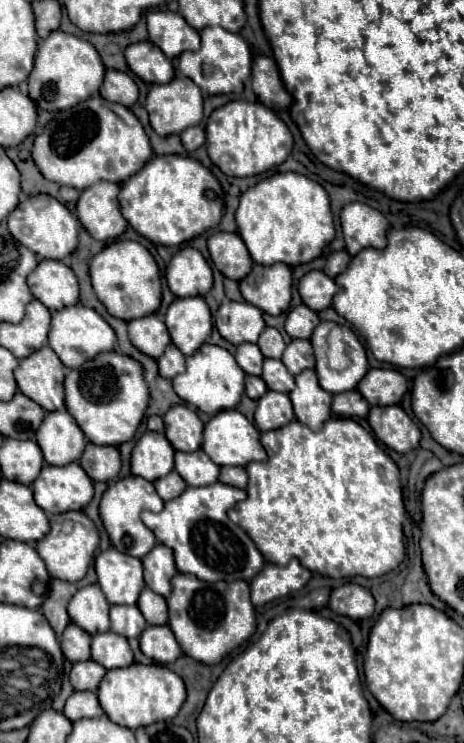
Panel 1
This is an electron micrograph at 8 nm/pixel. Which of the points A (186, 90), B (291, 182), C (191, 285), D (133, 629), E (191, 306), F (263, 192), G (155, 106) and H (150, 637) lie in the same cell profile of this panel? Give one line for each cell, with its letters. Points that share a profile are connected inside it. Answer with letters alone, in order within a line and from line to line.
A G
B F
C
D
E
H

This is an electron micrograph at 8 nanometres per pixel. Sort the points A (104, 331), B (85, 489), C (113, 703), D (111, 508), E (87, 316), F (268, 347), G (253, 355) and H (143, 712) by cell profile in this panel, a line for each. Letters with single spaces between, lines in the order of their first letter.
A E
B
C H
D
F
G

